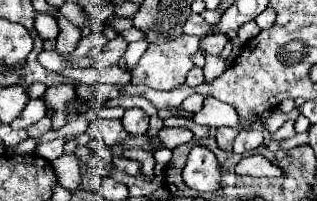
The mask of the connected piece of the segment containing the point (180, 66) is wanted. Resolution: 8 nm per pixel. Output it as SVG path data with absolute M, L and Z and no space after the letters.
M182 34L182 38L168 40L164 44L150 44L146 54L140 58L140 62L130 70L132 84L144 84L156 90L170 90L178 84L184 84L184 78L188 70L192 70L192 56L198 52L200 38Z

